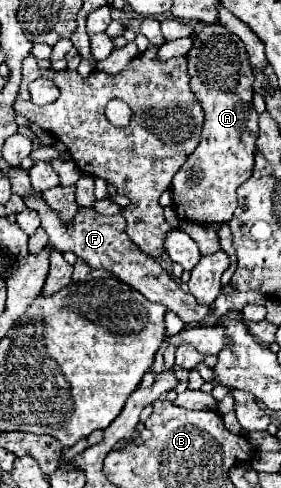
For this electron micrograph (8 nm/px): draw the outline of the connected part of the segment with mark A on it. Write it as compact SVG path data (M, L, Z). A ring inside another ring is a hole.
M218 22L206 24L198 32L194 42L196 42L194 48L188 52L188 72L192 76L190 86L204 108L206 120L202 126L202 138L198 148L186 158L182 168L172 178L172 196L174 196L176 214L180 220L188 220L196 224L222 224L232 220L232 214L236 210L236 188L252 176L252 168L254 168L254 146L258 136L258 112L252 106L254 76L248 64L244 42L238 36L230 34Z

